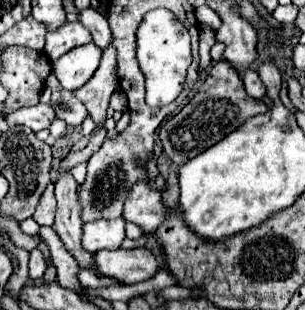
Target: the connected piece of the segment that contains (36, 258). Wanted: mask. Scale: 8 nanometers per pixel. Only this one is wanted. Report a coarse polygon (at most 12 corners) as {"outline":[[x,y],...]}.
{"outline":[[38,248],[30,252],[30,278],[42,278],[46,260]]}

